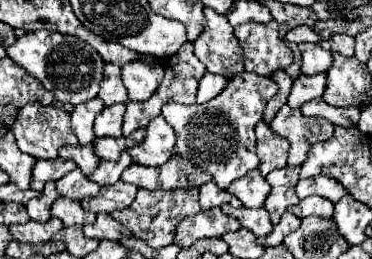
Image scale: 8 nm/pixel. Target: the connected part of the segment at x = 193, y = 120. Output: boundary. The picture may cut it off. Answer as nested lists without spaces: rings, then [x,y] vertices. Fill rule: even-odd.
[[[242,72],[228,80],[228,86],[206,104],[176,104],[170,102],[162,108],[162,116],[176,132],[176,154],[186,156],[214,176],[220,188],[228,188],[246,172],[258,168],[254,126],[262,120],[262,110],[268,100],[278,92],[278,84],[270,76]]]

